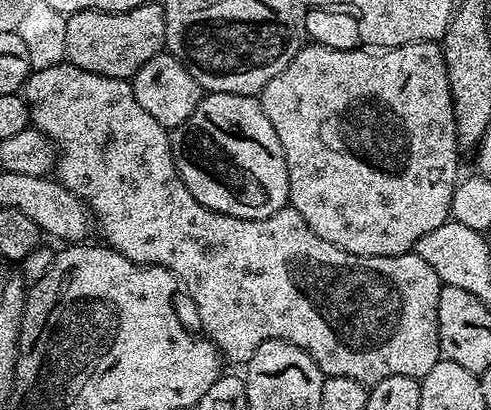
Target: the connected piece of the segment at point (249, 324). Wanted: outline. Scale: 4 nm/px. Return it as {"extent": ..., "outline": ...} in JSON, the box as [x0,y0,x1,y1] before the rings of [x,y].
{"extent":[23,61,443,385],"outline":[[[62,61],[51,65],[47,69],[39,69],[30,74],[29,79],[23,88],[23,98],[29,104],[29,122],[32,126],[41,131],[47,138],[53,142],[53,146],[57,148],[59,154],[57,157],[57,166],[55,168],[56,178],[64,187],[71,193],[75,193],[75,197],[79,197],[89,208],[92,218],[95,220],[95,227],[101,230],[101,235],[106,244],[112,247],[114,251],[120,253],[123,257],[127,257],[133,263],[143,263],[151,267],[165,267],[177,279],[178,284],[182,288],[189,290],[189,295],[193,298],[193,303],[197,306],[197,315],[201,318],[201,323],[204,334],[221,352],[226,360],[229,359],[233,363],[241,363],[240,365],[248,364],[249,358],[255,353],[255,349],[259,349],[259,345],[263,345],[263,341],[268,339],[282,339],[291,345],[299,345],[299,349],[303,349],[303,353],[307,353],[311,357],[311,361],[315,361],[315,365],[319,365],[322,375],[326,377],[351,377],[351,381],[359,381],[366,385],[372,385],[383,381],[392,375],[399,377],[411,377],[415,380],[422,380],[427,373],[431,373],[431,369],[436,365],[438,359],[442,358],[441,346],[439,345],[439,293],[443,286],[439,273],[435,273],[435,269],[431,269],[431,265],[427,265],[427,261],[423,261],[423,257],[419,257],[415,253],[407,255],[397,255],[396,257],[375,257],[374,255],[352,255],[347,253],[343,248],[331,245],[331,241],[323,241],[323,237],[319,237],[307,225],[307,221],[303,221],[303,217],[299,217],[299,213],[292,205],[287,205],[283,209],[279,209],[279,213],[271,213],[271,217],[266,219],[244,219],[243,217],[231,217],[227,213],[219,213],[207,209],[203,205],[199,205],[199,201],[195,201],[195,197],[191,197],[191,189],[187,189],[187,185],[179,177],[179,173],[175,169],[175,161],[171,157],[171,145],[169,144],[169,131],[163,125],[159,125],[159,121],[155,121],[155,117],[151,117],[151,113],[147,113],[147,109],[143,109],[143,105],[139,105],[139,101],[135,101],[135,93],[133,92],[133,84],[127,79],[116,79],[115,77],[103,77],[99,73],[91,73],[87,69],[79,69],[74,63]]]}

